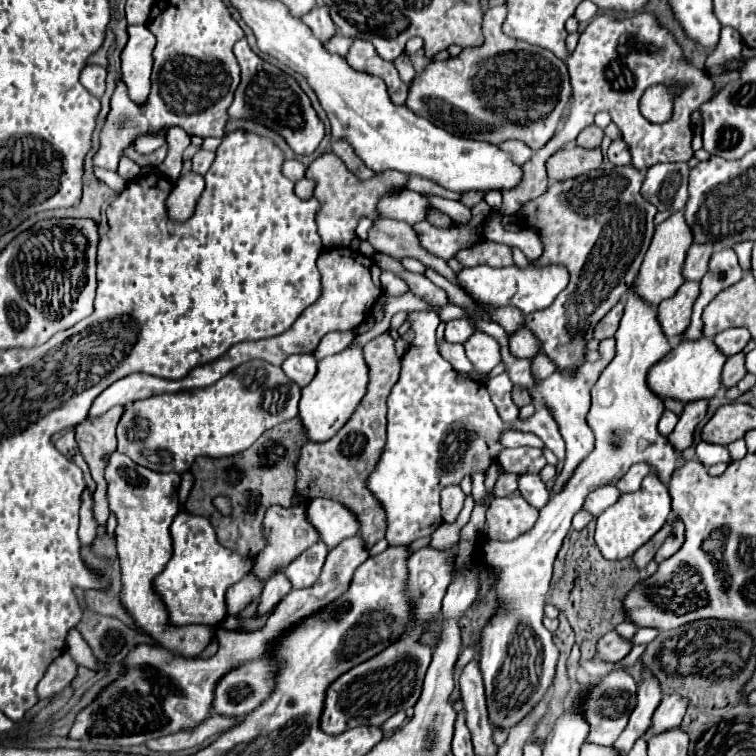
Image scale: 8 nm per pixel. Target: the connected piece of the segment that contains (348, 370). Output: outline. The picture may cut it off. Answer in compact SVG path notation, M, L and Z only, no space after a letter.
M346 348L340 354L328 356L318 362L318 372L314 380L302 388L300 418L308 430L308 438L314 442L330 440L354 414L360 400L366 396L368 388L368 364L364 360L362 348Z

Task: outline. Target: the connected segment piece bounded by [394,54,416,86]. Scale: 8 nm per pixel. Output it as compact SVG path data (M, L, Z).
M402 54L400 58L396 58L394 60L394 66L398 68L398 72L400 72L400 78L410 86L410 80L414 80L414 76L416 76L416 70L414 70L414 66L412 66L412 62L408 60L408 56L406 54Z

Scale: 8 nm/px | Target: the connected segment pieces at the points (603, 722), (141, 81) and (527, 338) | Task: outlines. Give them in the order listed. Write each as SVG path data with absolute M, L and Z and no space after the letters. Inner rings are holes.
M614 670L598 680L592 680L592 688L586 690L582 702L582 714L590 724L590 734L586 742L598 746L612 746L626 728L634 706L636 706L636 684L634 678L630 678L630 674L626 674L624 670Z
M128 26L128 44L122 50L122 80L136 104L146 102L150 94L152 50L156 46L154 34L142 26Z
M520 328L512 338L509 338L508 343L510 354L516 358L532 358L536 354L536 338L526 328ZM518 348L522 354L518 354Z

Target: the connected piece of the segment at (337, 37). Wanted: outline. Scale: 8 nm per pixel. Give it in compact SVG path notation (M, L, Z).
M336 32L336 34L326 42L326 50L330 50L332 54L338 54L338 56L342 56L342 58L346 58L350 46L352 46L352 38L342 36L340 32Z

